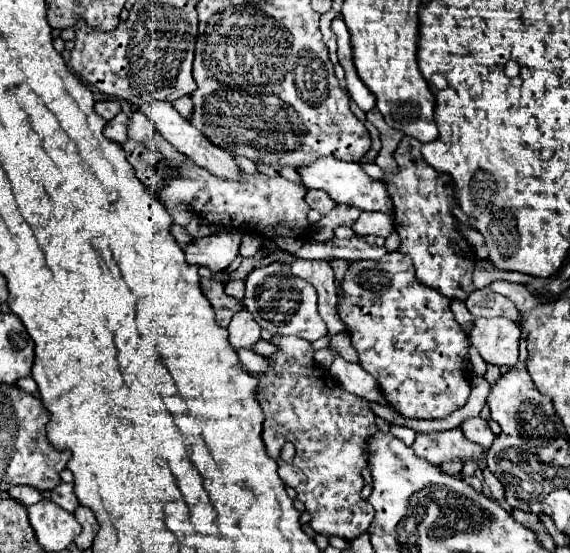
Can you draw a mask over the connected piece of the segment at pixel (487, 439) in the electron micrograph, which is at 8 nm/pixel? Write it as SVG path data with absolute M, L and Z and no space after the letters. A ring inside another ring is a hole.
M473 417L473 419L463 421L461 429L463 429L463 433L465 433L465 437L469 441L481 445L483 449L489 449L493 445L493 441L495 441L495 433L489 429L487 421L481 419L481 417Z

